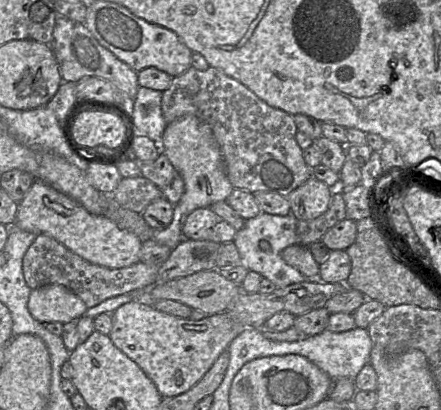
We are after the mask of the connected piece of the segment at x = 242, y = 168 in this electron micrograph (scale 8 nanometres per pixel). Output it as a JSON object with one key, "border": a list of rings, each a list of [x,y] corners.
{"border":[[[192,66],[183,74],[173,77],[170,86],[162,92],[161,109],[167,124],[183,116],[194,115],[210,125],[224,159],[228,179],[234,188],[251,193],[278,193],[286,197],[312,176],[312,169],[304,160],[303,149],[296,141],[298,129],[293,116],[269,106],[245,85],[220,69],[210,66],[200,71]]]}

